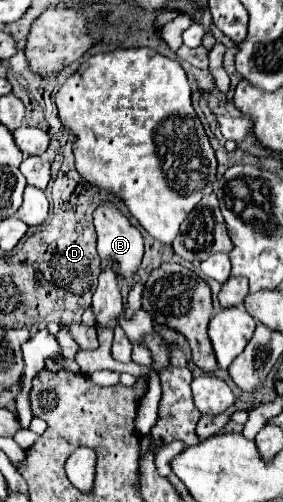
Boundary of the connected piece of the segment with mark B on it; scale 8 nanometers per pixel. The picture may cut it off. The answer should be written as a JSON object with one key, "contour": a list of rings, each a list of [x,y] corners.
{"contour":[[[101,205],[95,211],[93,223],[95,223],[95,229],[97,229],[97,253],[99,253],[99,259],[101,259],[101,267],[117,271],[119,279],[131,279],[133,273],[139,269],[141,257],[143,257],[141,233],[113,205]]]}

